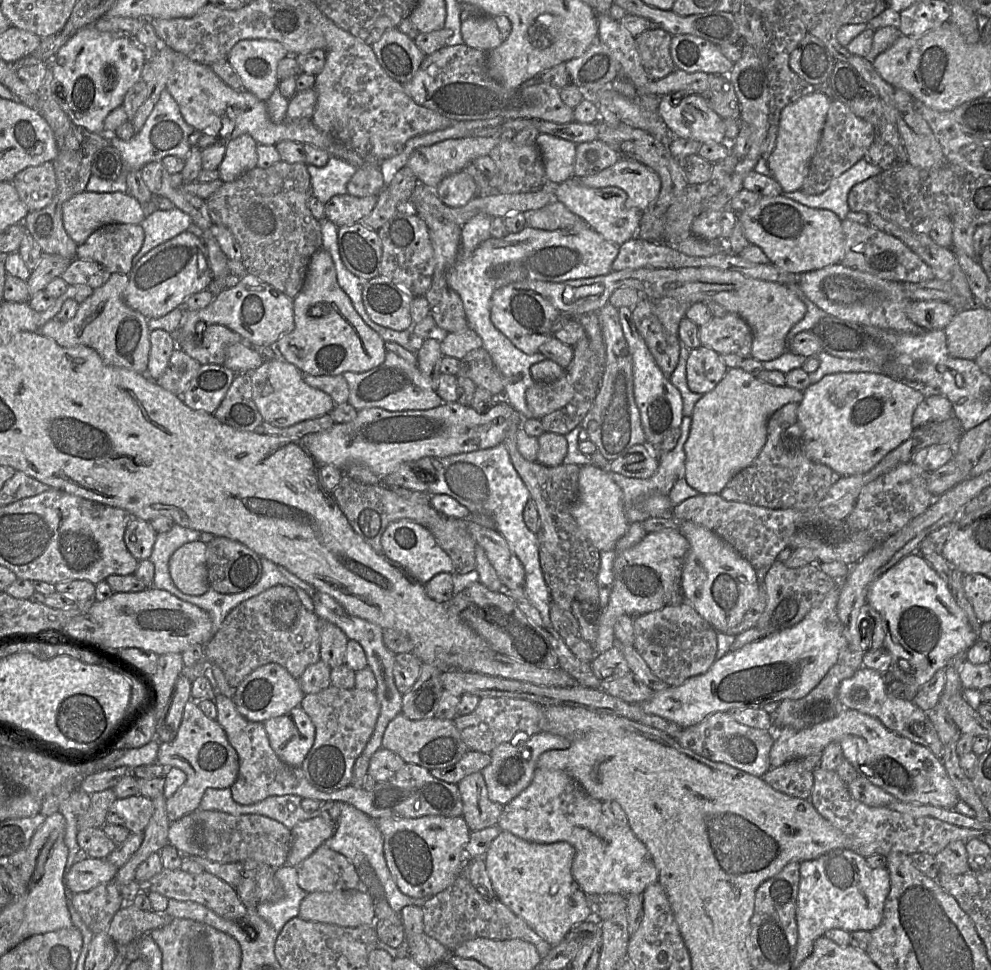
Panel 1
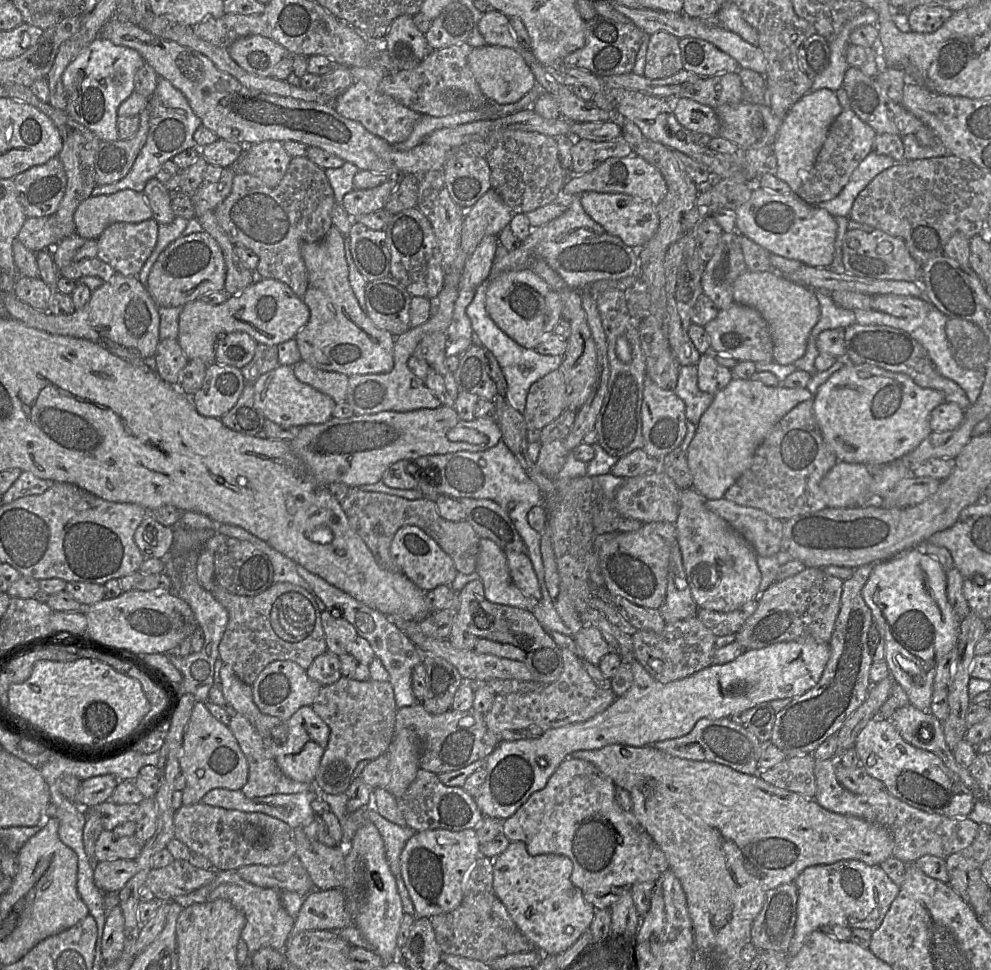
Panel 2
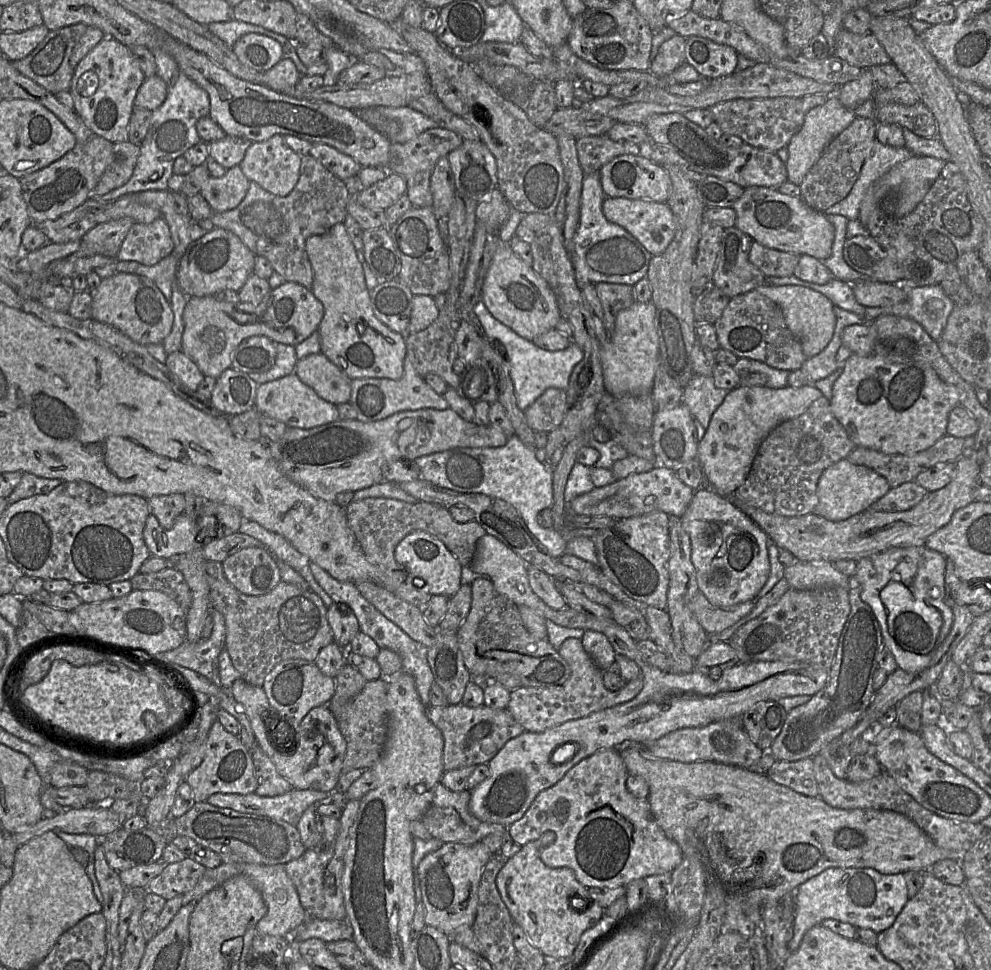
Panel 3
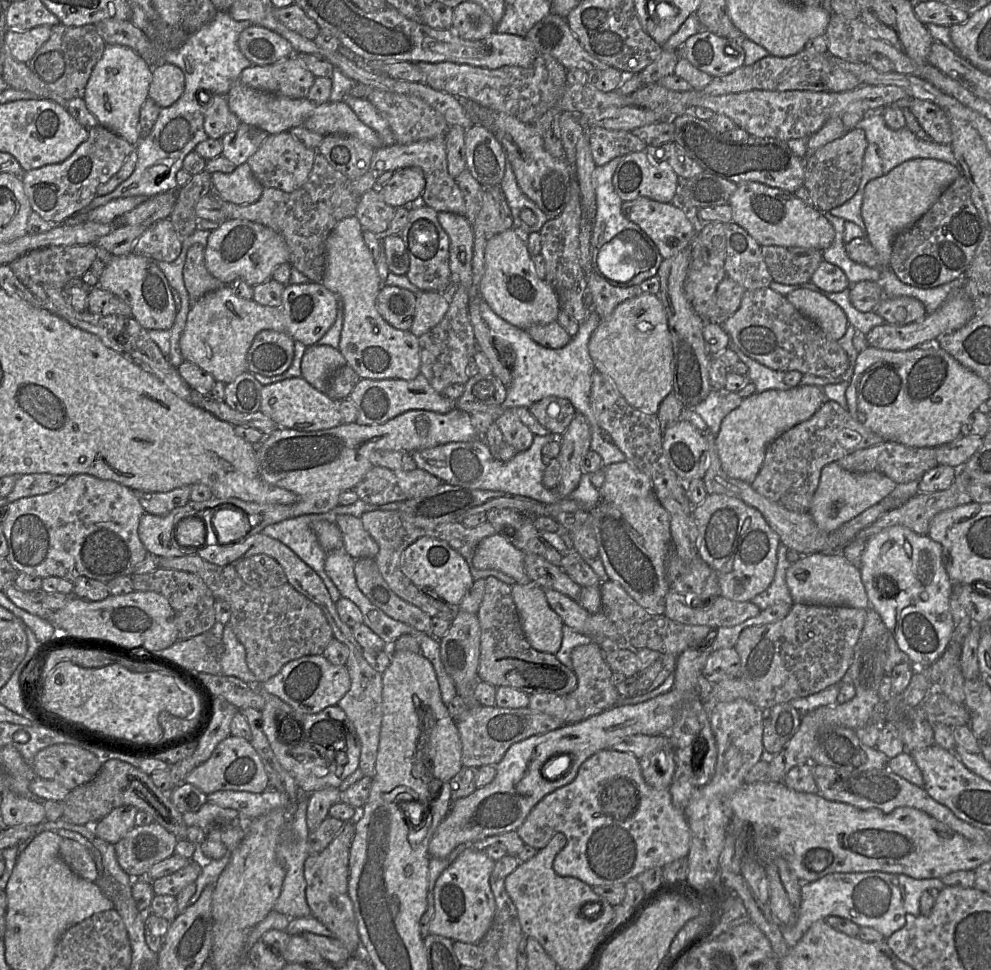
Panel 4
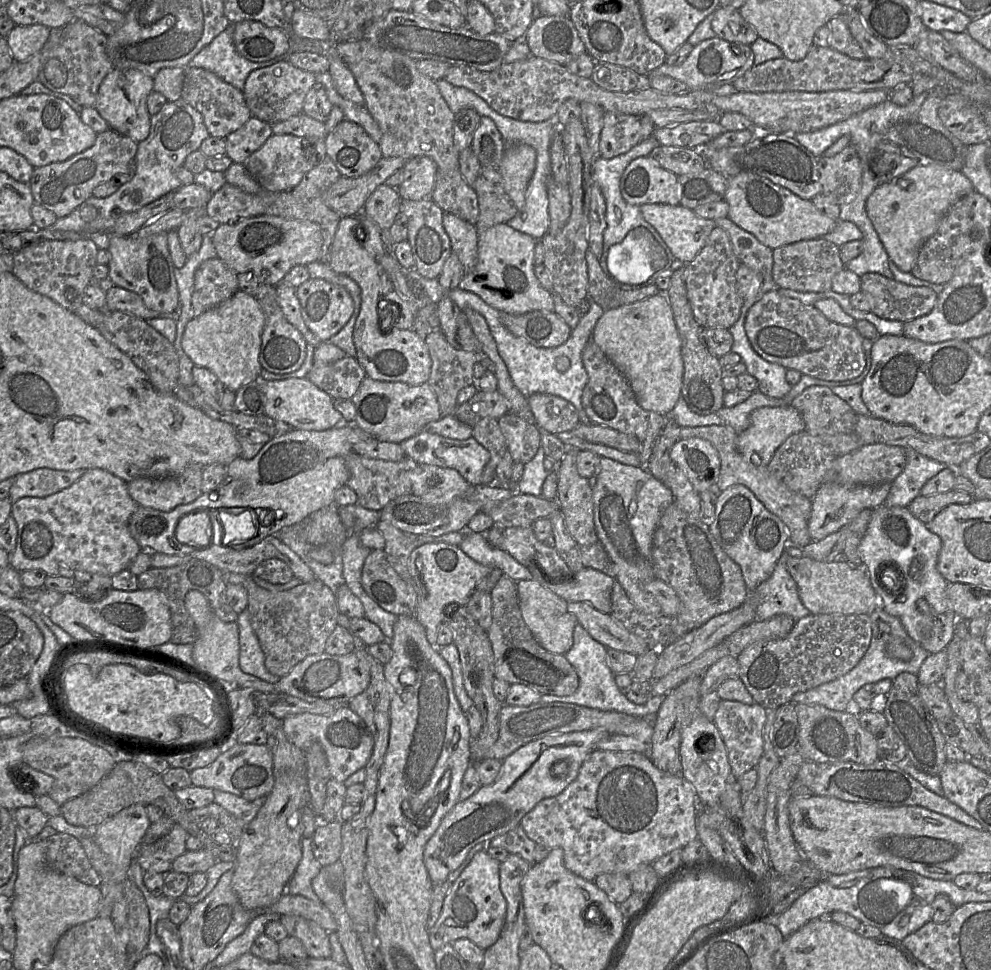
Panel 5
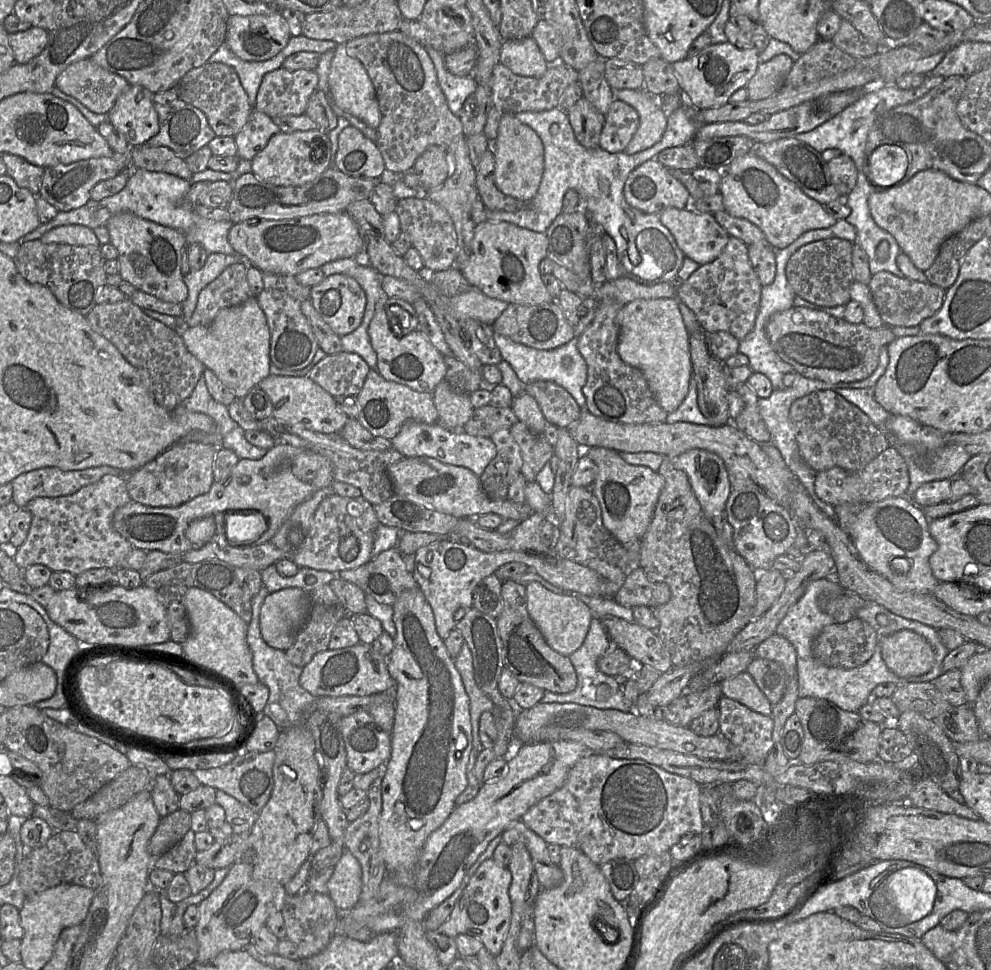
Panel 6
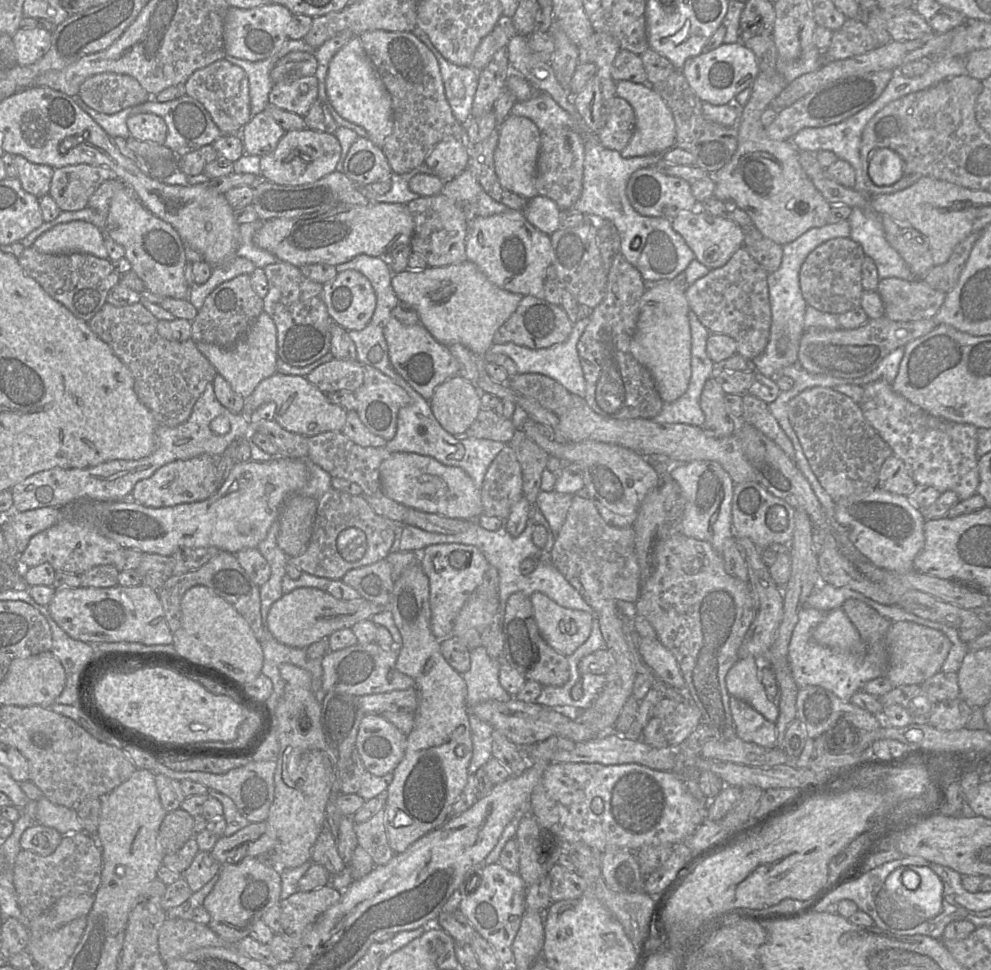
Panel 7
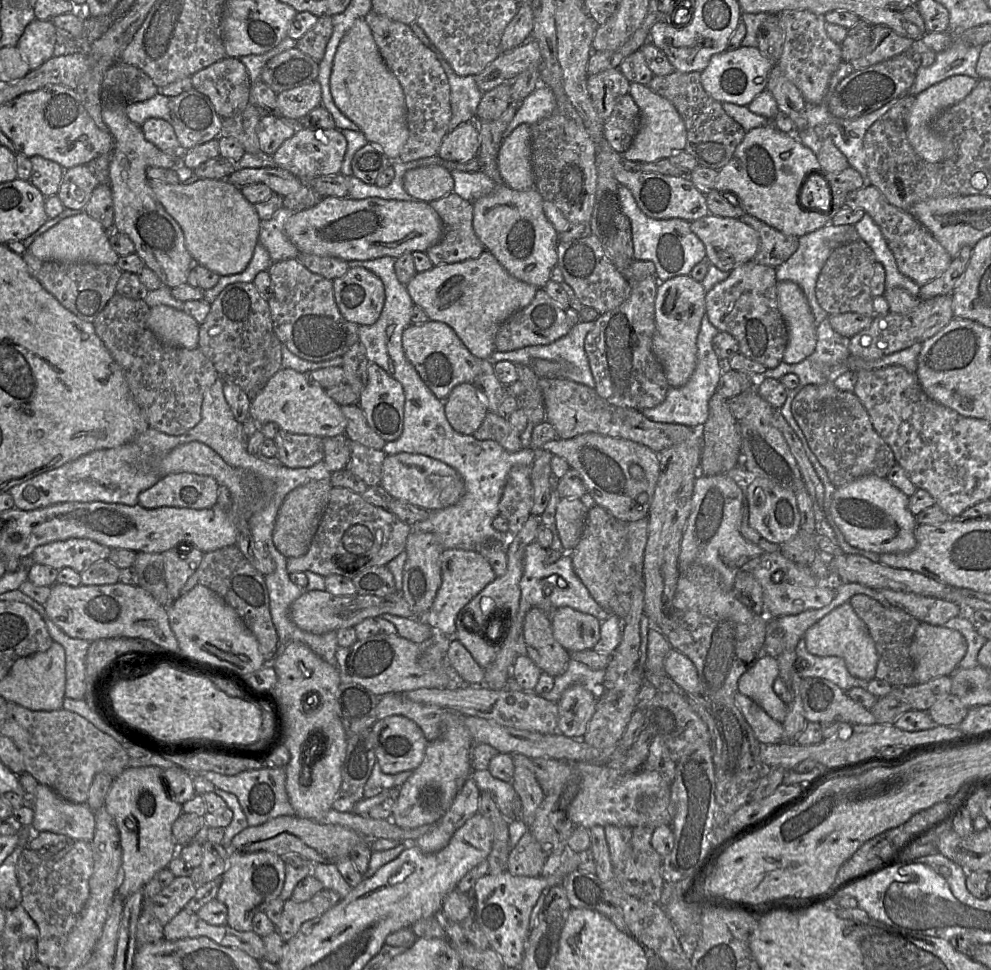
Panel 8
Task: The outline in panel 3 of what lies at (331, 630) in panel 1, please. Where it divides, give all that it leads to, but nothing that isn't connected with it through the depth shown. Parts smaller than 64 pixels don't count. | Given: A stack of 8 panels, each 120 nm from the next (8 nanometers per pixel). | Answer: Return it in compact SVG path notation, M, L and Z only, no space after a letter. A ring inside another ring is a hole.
M333 603L327 608L327 620L333 632L333 642L348 649L353 637L360 631L358 620L349 606Z

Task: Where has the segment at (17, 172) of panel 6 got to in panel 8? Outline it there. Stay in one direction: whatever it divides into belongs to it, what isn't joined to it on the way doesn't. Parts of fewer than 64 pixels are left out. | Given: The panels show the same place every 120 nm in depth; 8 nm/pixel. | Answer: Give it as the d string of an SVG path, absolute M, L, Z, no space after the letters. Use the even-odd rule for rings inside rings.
M40 156L29 158L32 164L29 182L45 196L57 195L65 170L56 162Z

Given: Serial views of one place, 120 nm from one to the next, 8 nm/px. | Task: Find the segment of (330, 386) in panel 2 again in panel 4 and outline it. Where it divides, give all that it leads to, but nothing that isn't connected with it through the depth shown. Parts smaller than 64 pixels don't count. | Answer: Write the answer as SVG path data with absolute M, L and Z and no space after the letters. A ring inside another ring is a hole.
M327 345L307 347L301 360L301 378L318 391L326 394L329 377L346 365L341 352Z

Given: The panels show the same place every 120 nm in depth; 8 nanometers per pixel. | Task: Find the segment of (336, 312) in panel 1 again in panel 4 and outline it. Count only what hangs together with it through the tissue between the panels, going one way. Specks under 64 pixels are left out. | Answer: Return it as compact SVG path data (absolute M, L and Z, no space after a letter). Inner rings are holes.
M356 216L339 221L325 242L326 264L321 284L335 294L343 314L343 324L338 350L360 379L412 380L420 374L420 353L418 337L409 330L398 330L389 325L376 308L376 297L381 288L381 280L373 256L364 242L362 225Z

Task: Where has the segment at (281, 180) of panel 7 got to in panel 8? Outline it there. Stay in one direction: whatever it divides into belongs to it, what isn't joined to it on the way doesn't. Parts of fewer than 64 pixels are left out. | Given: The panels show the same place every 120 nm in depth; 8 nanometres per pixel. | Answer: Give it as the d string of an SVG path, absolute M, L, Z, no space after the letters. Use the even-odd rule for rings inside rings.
M298 127L295 134L282 143L270 160L274 166L289 171L300 180L306 180L316 176L340 174L346 150L347 140L337 128Z

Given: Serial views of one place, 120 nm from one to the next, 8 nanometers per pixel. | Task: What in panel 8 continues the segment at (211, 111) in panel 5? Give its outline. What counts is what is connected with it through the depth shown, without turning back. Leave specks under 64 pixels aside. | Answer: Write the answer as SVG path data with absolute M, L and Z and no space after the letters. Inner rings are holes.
M227 56L193 74L191 81L193 89L209 98L222 119L234 116L250 103L249 73L238 58Z

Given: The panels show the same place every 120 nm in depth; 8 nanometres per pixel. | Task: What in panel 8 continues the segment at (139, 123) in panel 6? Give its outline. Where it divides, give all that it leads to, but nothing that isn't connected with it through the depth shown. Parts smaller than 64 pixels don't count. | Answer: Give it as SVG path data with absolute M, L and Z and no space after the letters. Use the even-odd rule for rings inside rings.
M149 118L147 119L141 126L142 132L145 136L145 139L155 145L158 149L168 154L175 156L179 160L179 164L181 164L181 159L184 153L189 149L184 149L175 134L174 128L171 126L169 122L159 118Z

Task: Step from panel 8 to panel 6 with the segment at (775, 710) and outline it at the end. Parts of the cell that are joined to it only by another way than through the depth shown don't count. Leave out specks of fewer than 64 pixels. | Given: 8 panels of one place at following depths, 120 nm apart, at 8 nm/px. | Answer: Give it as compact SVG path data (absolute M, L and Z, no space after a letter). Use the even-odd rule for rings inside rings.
M748 672L724 679L720 687L723 696L736 700L753 711L772 716L773 705Z

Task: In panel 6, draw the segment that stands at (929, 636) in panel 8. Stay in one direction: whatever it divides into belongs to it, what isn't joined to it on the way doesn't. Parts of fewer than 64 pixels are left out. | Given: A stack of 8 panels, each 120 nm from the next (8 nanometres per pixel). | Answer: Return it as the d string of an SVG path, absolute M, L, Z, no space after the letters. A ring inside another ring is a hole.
M900 630L882 638L881 653L887 667L900 678L928 673L935 658L931 645L910 630Z

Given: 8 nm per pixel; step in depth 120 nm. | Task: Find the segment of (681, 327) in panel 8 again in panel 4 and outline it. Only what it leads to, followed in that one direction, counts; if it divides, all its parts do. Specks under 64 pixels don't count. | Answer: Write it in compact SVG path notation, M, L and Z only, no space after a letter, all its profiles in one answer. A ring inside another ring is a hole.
M641 295L620 303L610 316L600 321L592 333L588 351L594 369L606 375L626 402L642 412L656 414L662 400L671 392L673 348L668 320L662 302L657 295Z

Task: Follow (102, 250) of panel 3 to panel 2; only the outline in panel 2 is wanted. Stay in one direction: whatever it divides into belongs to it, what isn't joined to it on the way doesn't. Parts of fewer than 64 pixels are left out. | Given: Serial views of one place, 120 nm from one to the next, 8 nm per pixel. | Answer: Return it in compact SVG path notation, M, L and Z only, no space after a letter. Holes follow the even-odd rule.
M76 233L64 238L50 250L59 270L82 259L96 257L97 251L97 239L86 239Z

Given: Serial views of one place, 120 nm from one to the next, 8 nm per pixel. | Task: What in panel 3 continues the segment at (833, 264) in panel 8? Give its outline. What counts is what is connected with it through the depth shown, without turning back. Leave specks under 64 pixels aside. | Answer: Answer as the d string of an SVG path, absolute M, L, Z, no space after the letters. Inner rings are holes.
M753 241L749 251L749 261L766 277L792 276L800 255L771 249Z

